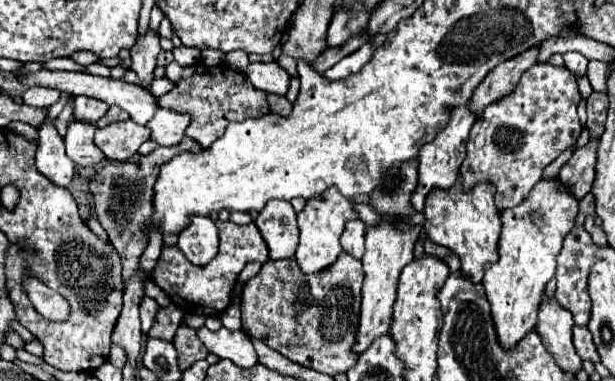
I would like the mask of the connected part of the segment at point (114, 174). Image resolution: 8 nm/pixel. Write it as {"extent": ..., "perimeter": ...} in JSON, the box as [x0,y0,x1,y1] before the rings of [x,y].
{"extent":[90,137,202,281],"perimeter":[[[184,137],[178,145],[174,147],[156,147],[152,153],[140,157],[138,161],[108,161],[98,173],[92,177],[90,191],[92,191],[92,203],[96,209],[96,217],[100,225],[106,229],[110,235],[112,245],[118,249],[118,255],[122,259],[122,281],[130,281],[134,277],[134,269],[140,269],[140,255],[146,247],[146,233],[142,227],[150,221],[150,205],[152,205],[152,187],[158,177],[158,169],[162,163],[170,161],[172,155],[178,155],[182,151],[194,151],[198,153],[202,149],[194,139]]]}

